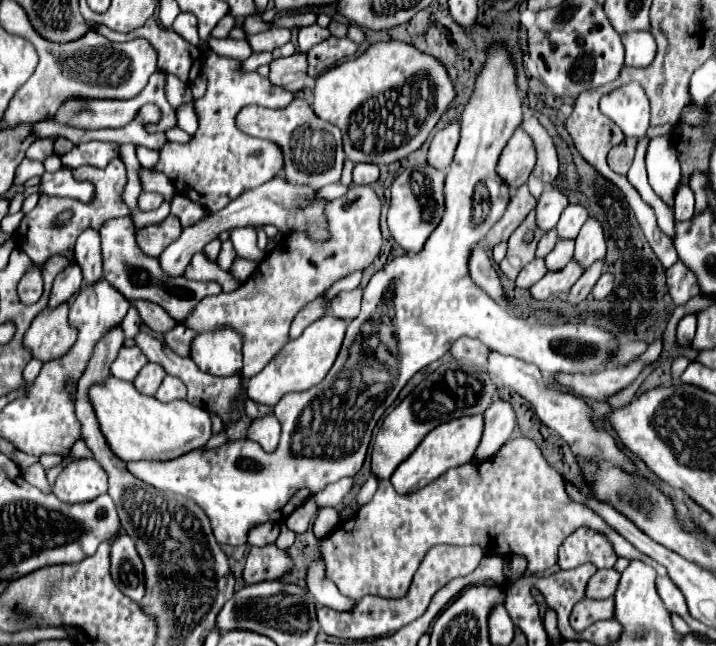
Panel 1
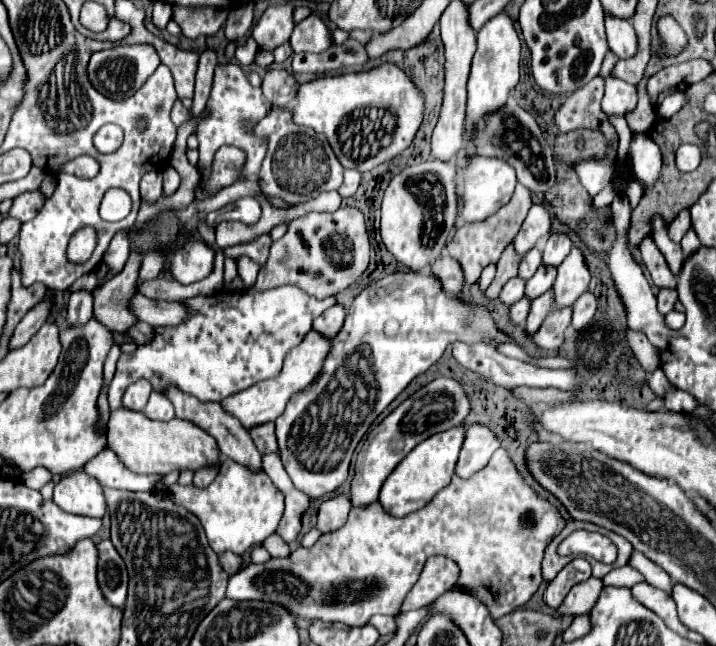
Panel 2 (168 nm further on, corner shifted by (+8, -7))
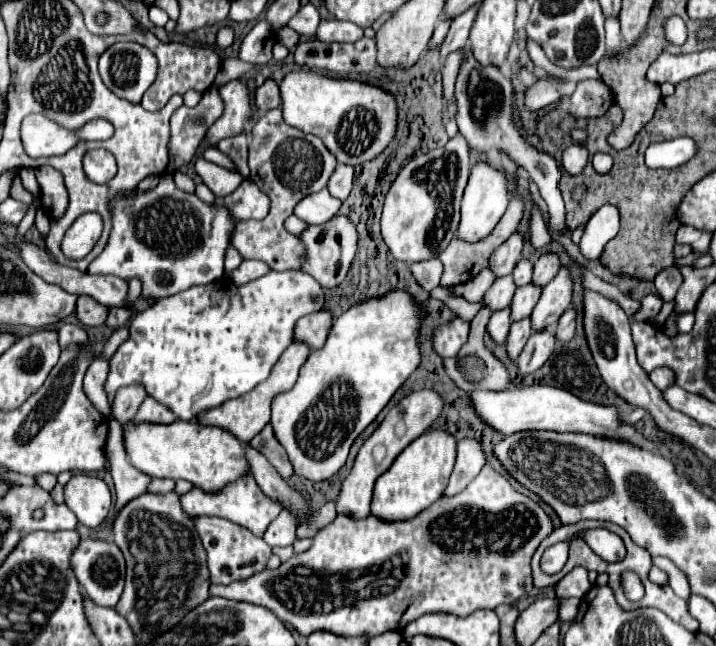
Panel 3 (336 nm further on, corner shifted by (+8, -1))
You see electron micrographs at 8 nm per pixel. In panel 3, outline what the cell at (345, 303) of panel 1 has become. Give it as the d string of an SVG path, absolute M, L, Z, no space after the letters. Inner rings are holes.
M328 310L312 312L304 318L300 318L300 322L296 324L296 338L294 340L306 342L310 348L320 348L320 346L324 346L332 324L334 324L332 312L328 312Z

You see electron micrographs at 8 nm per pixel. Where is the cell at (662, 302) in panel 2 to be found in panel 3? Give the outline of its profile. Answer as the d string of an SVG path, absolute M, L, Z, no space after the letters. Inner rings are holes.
M648 294L648 296L642 300L642 308L640 308L640 312L634 316L634 320L642 322L642 320L650 320L650 318L654 318L654 316L660 312L662 304L664 304L662 298L658 298L656 294Z

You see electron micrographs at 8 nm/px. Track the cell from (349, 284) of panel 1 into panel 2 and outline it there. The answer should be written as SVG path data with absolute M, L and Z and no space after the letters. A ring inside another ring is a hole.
M284 284L280 288L270 288L264 292L218 290L212 296L194 296L188 300L180 300L180 304L184 304L184 308L188 312L186 320L182 320L176 326L154 328L156 336L148 344L138 346L132 354L122 354L118 358L116 374L114 374L114 380L108 390L110 412L120 408L124 390L138 378L146 378L152 382L156 380L158 392L166 392L166 388L174 386L174 388L182 390L184 394L196 396L200 402L222 402L224 398L238 394L262 380L276 378L280 374L284 356L294 346L298 346L304 340L304 336L312 330L312 320L318 318L326 308L334 306L336 300L332 296L318 300L318 298L306 294L304 290L296 288L294 284Z

